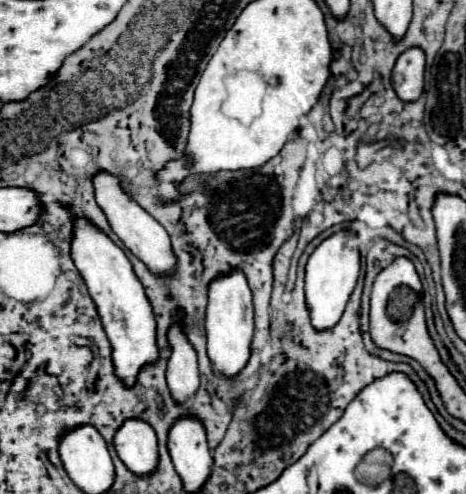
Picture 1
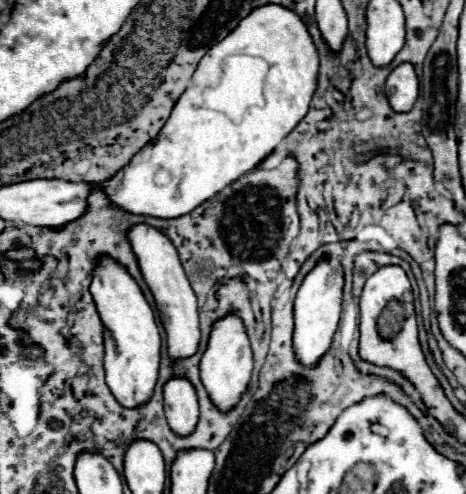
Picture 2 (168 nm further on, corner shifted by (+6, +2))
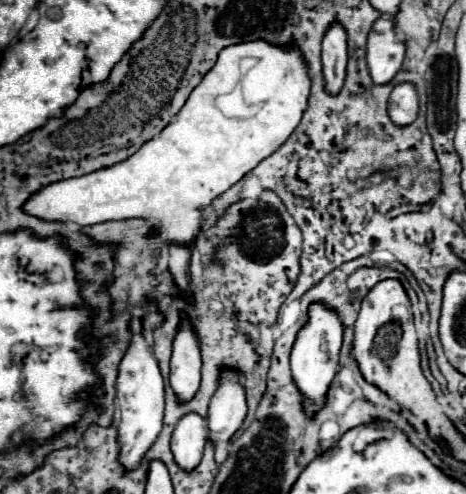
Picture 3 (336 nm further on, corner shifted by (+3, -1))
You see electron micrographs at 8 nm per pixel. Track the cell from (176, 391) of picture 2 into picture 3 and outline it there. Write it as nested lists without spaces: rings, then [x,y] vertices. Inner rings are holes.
[[[185,414],[171,436],[171,450],[181,468],[191,470],[201,462],[207,440],[207,424],[199,414]]]

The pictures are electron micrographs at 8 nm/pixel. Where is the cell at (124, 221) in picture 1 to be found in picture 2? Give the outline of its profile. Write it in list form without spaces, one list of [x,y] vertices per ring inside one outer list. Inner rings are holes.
[[[134,225],[128,233],[134,255],[142,269],[144,281],[150,287],[156,307],[160,311],[162,325],[168,337],[168,357],[170,359],[186,359],[196,355],[200,343],[200,323],[198,323],[198,309],[196,309],[196,295],[186,279],[182,263],[178,259],[178,251],[172,241],[158,229],[150,225]]]

